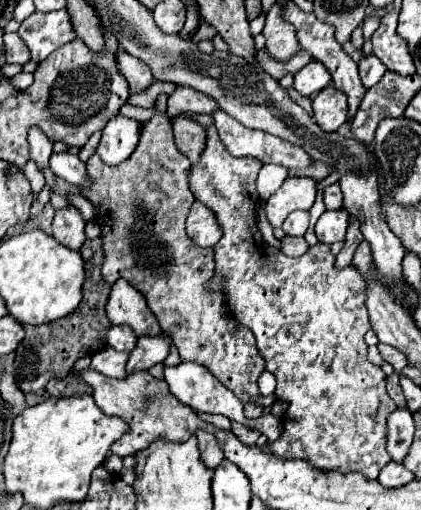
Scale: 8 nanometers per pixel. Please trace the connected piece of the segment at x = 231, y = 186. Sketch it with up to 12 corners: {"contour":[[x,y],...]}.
{"contour":[[260,160],[190,170],[222,238],[206,288],[288,402],[280,458],[376,480],[398,406],[364,278],[254,218]]}

